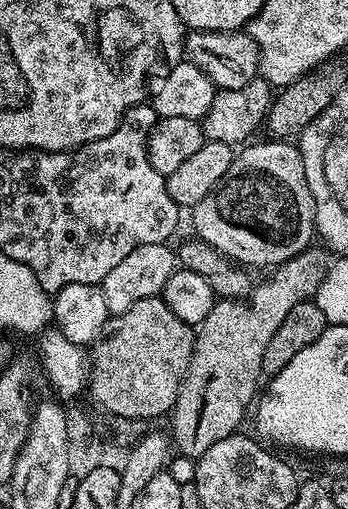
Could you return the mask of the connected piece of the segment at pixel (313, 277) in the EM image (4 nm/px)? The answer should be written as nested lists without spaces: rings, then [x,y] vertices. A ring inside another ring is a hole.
[[[310,247],[276,266],[270,272],[273,274],[244,299],[214,300],[211,311],[207,311],[200,325],[196,326],[191,363],[171,414],[171,445],[180,456],[201,457],[207,447],[219,443],[219,439],[227,439],[242,428],[245,408],[249,400],[251,405],[259,393],[257,380],[263,377],[263,351],[267,351],[271,335],[279,331],[279,323],[287,319],[291,307],[316,298],[317,288],[323,283],[331,261],[325,258],[326,250],[321,249]]]

